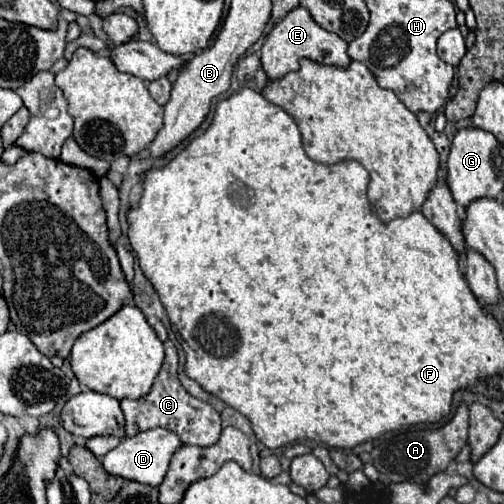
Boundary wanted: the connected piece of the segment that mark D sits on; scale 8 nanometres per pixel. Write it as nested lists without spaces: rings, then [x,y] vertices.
[[[148,429],[148,431],[140,431],[134,437],[124,437],[118,447],[114,447],[102,461],[104,469],[110,475],[116,477],[124,477],[130,481],[140,481],[146,485],[160,485],[164,481],[164,475],[168,471],[170,459],[174,457],[174,453],[182,447],[182,441],[176,433],[168,431],[168,429]]]

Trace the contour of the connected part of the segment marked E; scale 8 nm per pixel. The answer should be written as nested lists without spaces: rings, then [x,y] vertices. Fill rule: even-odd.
[[[296,7],[284,19],[280,19],[274,25],[274,29],[268,33],[268,37],[262,45],[262,67],[268,75],[268,79],[280,79],[290,71],[298,71],[298,61],[302,57],[308,57],[308,59],[314,59],[314,61],[320,61],[326,65],[346,67],[350,63],[346,49],[348,49],[346,41],[342,41],[338,35],[332,35],[330,31],[322,29],[304,7]]]

